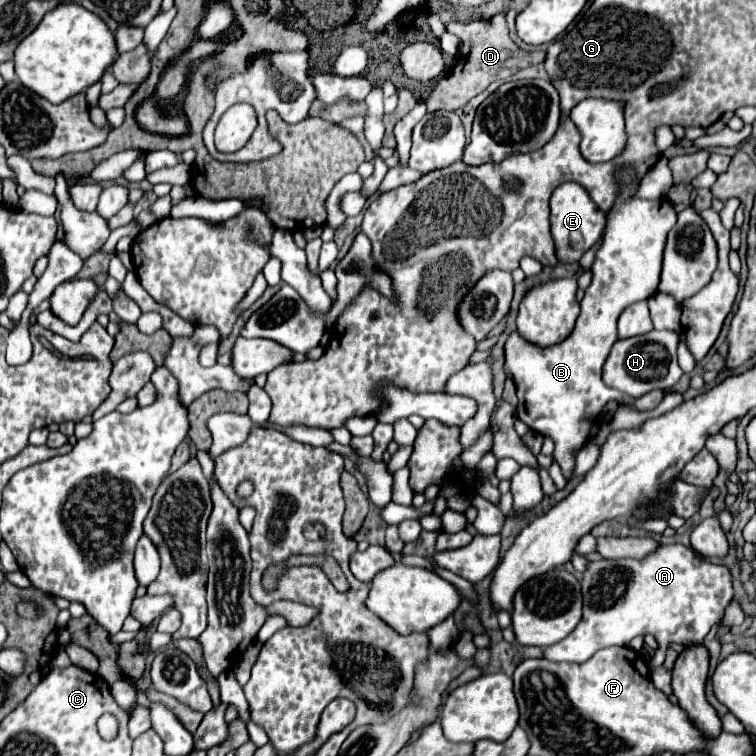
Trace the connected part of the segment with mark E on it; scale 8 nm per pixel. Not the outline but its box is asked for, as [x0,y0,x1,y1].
[550,183,606,263]

